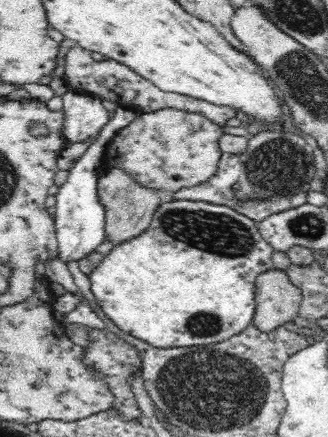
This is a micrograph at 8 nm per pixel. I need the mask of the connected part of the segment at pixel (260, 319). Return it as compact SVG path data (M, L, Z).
M271 268L257 280L255 302L257 308L251 326L257 332L269 334L287 322L295 322L295 318L299 316L303 294L299 292L299 288L295 288L295 284L287 280L285 272Z

